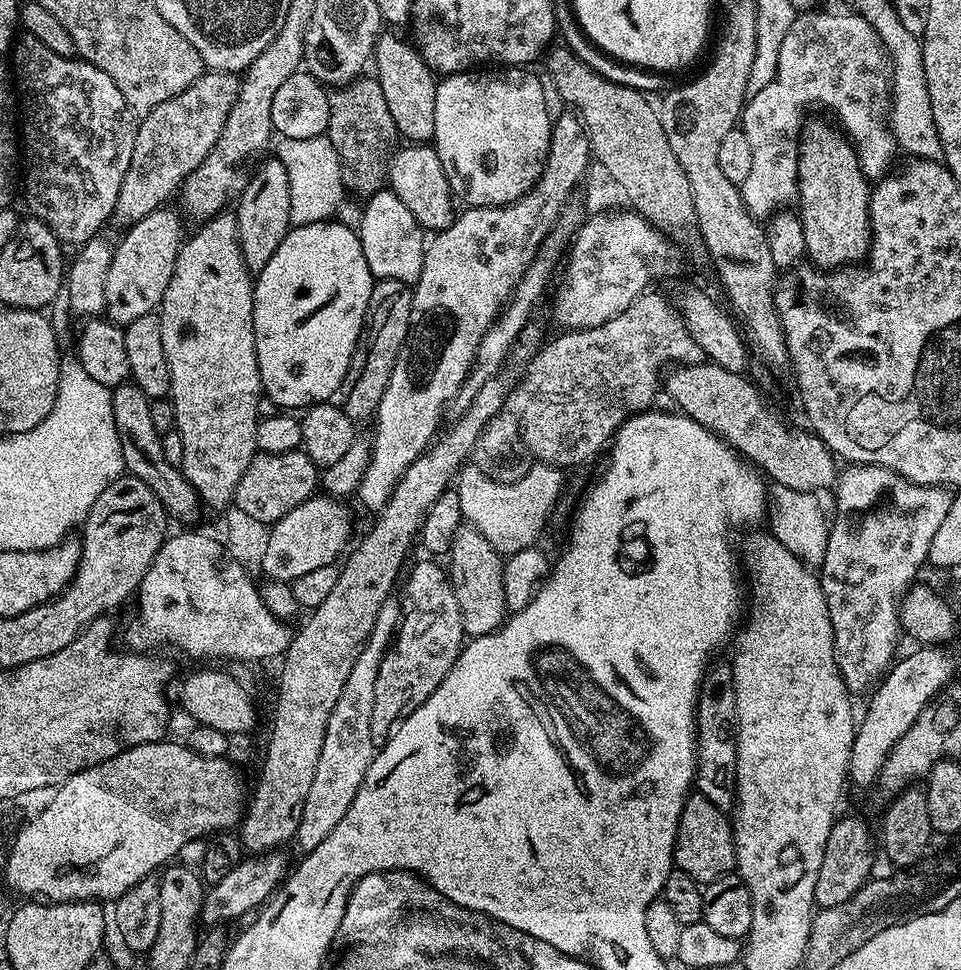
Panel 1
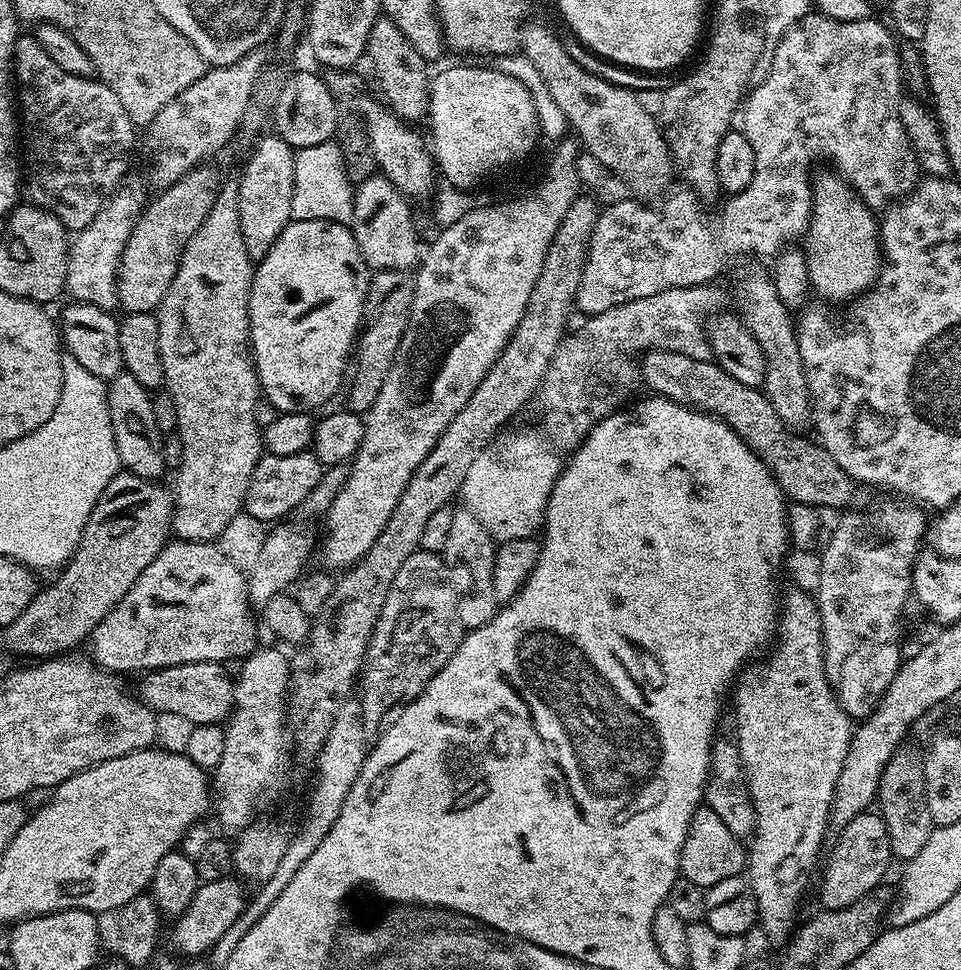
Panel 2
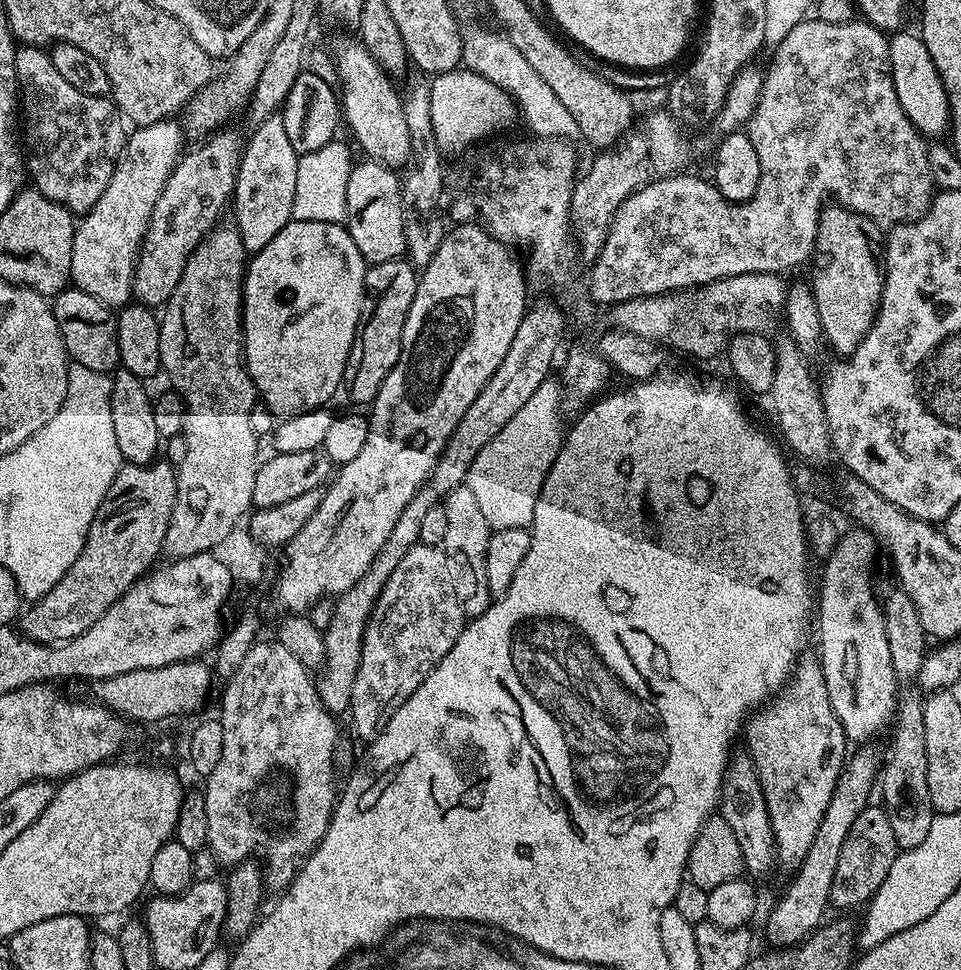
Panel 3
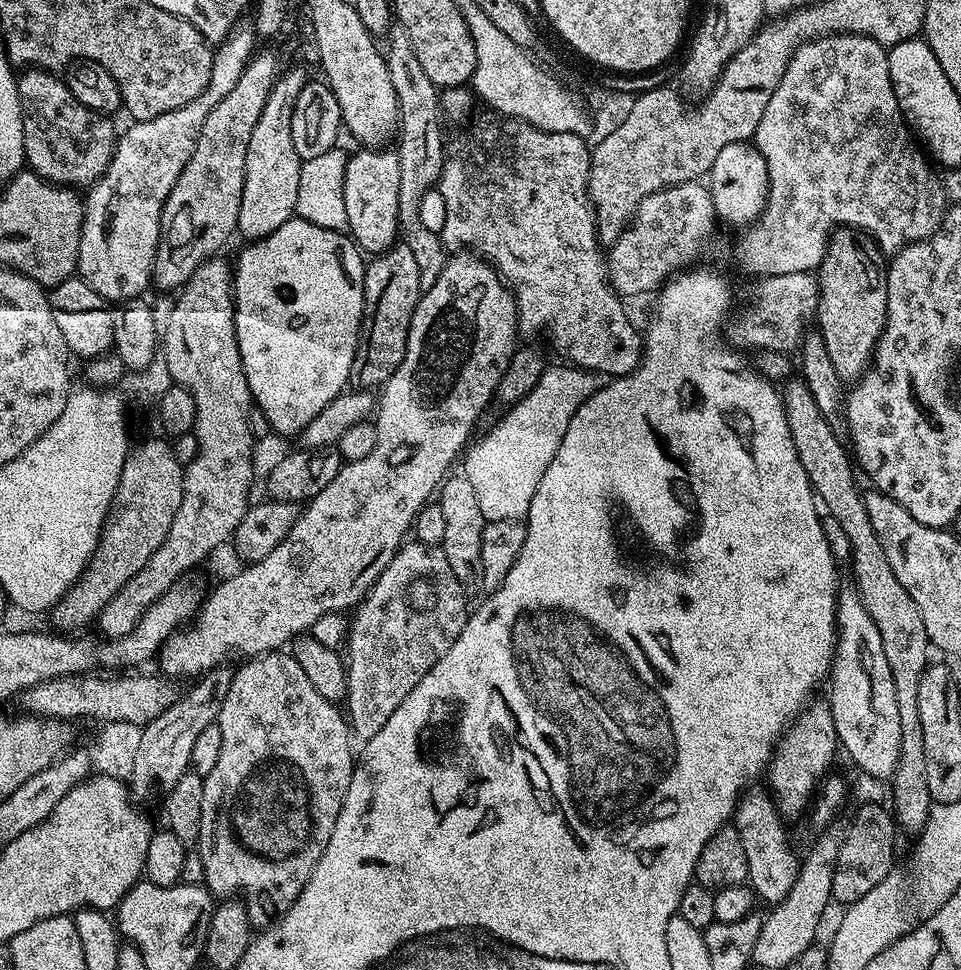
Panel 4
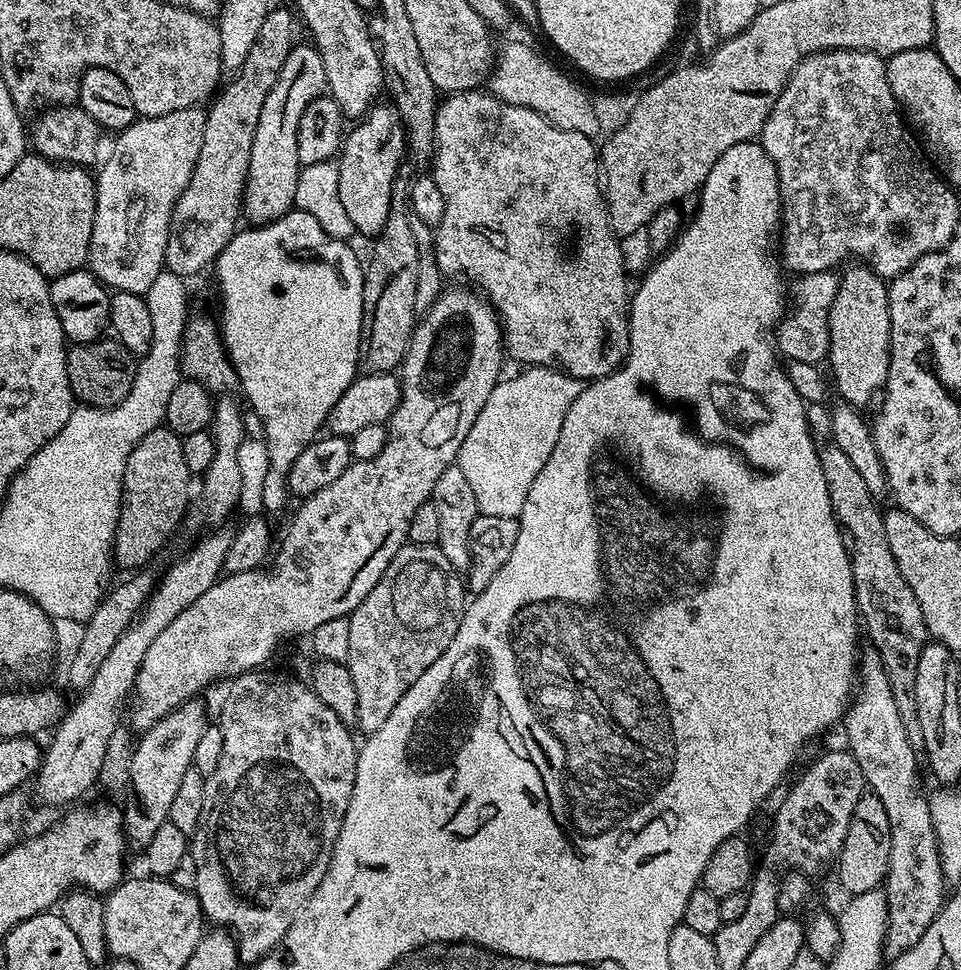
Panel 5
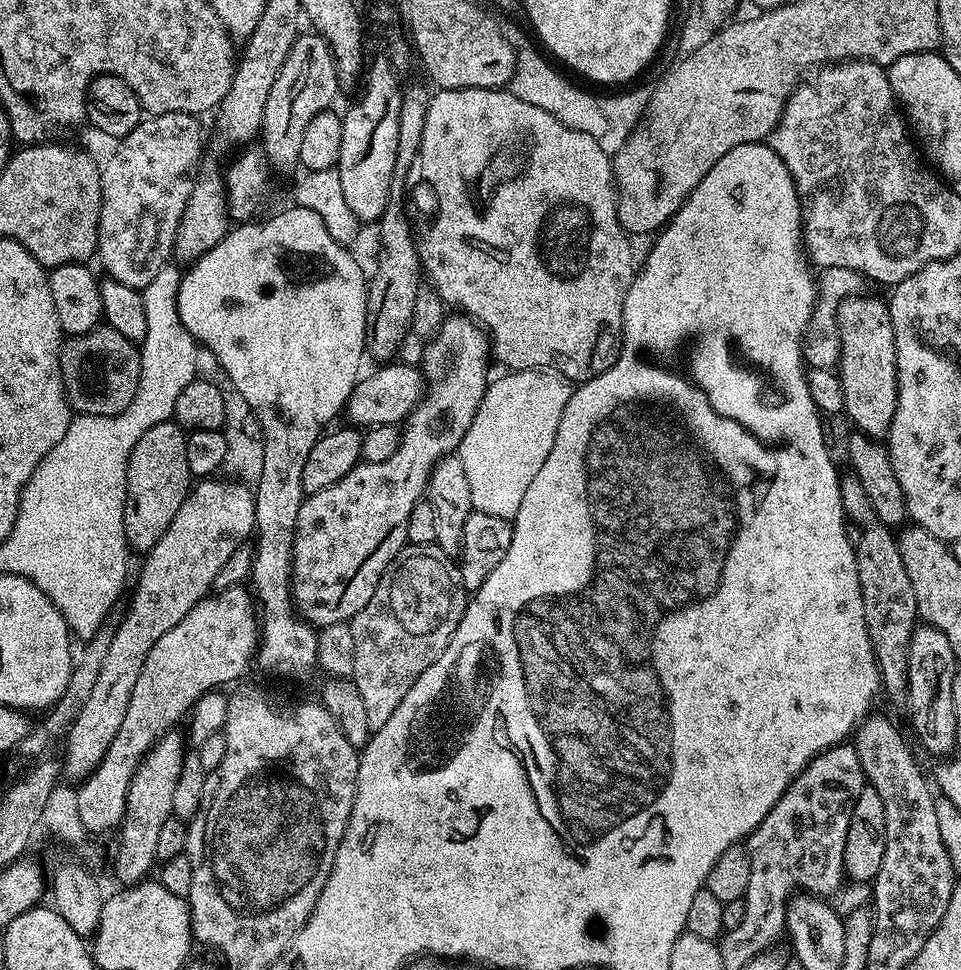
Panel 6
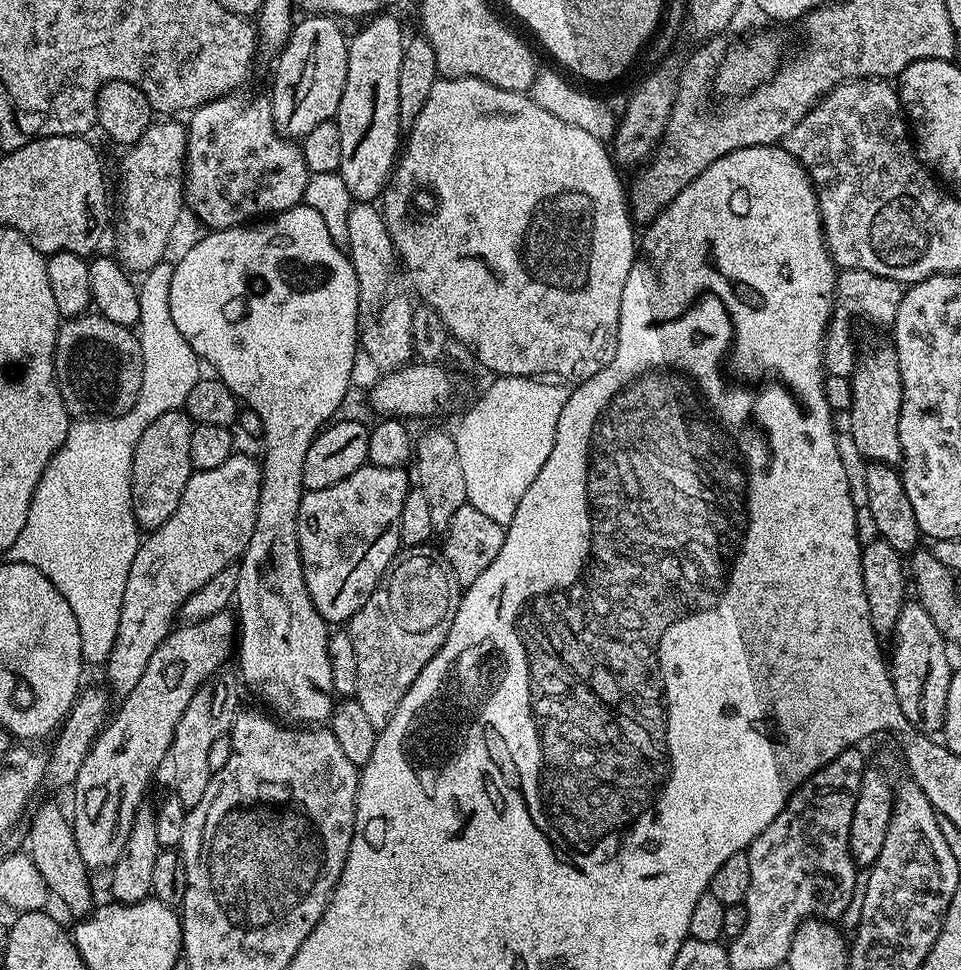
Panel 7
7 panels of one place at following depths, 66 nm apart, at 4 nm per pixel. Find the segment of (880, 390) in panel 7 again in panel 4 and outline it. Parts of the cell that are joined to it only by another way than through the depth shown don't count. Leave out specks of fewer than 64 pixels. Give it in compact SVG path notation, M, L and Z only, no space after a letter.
M837 227L836 231L828 237L828 245L826 246L826 254L822 258L818 269L818 283L820 285L820 297L816 303L815 323L820 323L818 333L822 341L825 342L826 353L830 356L831 365L837 370L838 378L843 382L855 382L869 369L872 353L875 351L880 336L884 333L884 323L886 322L886 314L888 313L888 281L886 279L886 260L880 251L880 247L875 240L868 235L867 232L861 232L854 228Z

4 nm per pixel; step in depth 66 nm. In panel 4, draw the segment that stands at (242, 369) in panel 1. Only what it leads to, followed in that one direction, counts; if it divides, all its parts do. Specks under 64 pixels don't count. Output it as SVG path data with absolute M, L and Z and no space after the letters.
M217 254L209 259L203 260L198 266L198 270L194 270L194 274L190 274L190 278L185 282L184 287L179 289L176 305L168 314L168 326L162 330L162 359L166 362L170 374L175 383L181 384L186 390L190 390L194 394L194 404L196 406L196 427L194 429L198 438L198 450L200 451L195 458L186 465L184 470L184 493L182 494L182 506L178 506L178 514L174 514L174 522L170 526L170 534L166 534L166 538L162 538L162 546L158 546L158 550L154 550L154 554L150 558L150 562L146 562L146 566L142 566L142 570L138 570L138 574L134 574L134 578L130 578L130 582L126 582L126 586L122 586L122 590L118 590L118 594L114 594L114 598L110 598L110 602L106 602L106 606L100 611L98 617L98 625L100 624L100 636L117 640L122 638L130 630L134 630L134 626L142 618L145 610L160 598L167 588L172 587L181 579L183 572L191 570L195 564L203 565L207 561L212 550L217 549L222 543L229 542L236 535L236 527L238 522L242 522L242 514L246 514L246 510L250 507L250 499L248 500L248 491L252 488L252 445L254 439L251 434L251 428L248 425L248 419L254 407L254 401L250 394L250 386L246 382L246 374L242 370L242 358L238 350L238 338L236 337L236 305L234 303L234 268L231 263L228 264L223 260L223 255Z

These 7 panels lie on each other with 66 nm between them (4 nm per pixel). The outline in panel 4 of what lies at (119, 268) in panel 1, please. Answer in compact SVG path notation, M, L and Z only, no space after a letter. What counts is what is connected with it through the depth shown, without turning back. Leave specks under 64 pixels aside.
M257 51L245 64L238 86L206 114L194 154L190 154L190 162L178 174L178 182L174 182L174 190L170 190L164 203L160 241L152 267L151 283L155 287L183 288L202 261L217 255L220 247L234 236L246 178L246 146L250 146L250 134L258 126L262 106L266 106L270 90L276 84L279 68L274 53Z

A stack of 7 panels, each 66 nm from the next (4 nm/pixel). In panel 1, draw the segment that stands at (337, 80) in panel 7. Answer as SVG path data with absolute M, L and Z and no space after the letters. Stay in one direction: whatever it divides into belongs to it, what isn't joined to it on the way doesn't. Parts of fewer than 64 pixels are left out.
M279 158L271 159L265 159L253 171L248 185L240 193L238 203L234 208L238 222L242 258L248 269L256 274L264 269L266 262L270 262L270 258L274 258L274 250L278 250L282 238L286 238L288 229L292 224L290 218L290 182L286 178L286 166L282 166Z

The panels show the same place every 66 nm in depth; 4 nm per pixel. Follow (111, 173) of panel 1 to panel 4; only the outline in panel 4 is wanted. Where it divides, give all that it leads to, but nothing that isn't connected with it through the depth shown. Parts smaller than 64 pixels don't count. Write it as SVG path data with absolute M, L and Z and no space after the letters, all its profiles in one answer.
M48 70L19 73L16 89L24 119L24 159L27 167L49 184L84 190L99 180L112 161L118 128L108 121L111 119L105 113L82 106L70 94L67 83L56 76L59 75Z

